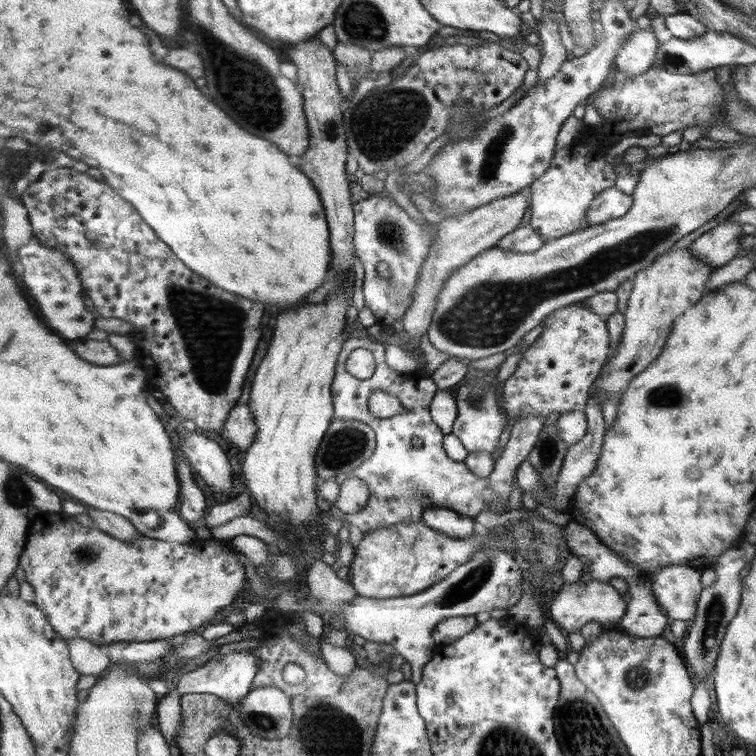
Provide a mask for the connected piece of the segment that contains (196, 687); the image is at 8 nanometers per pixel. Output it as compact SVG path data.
M235 651L229 655L219 656L219 659L210 659L202 667L190 671L188 674L182 675L178 681L176 692L184 693L210 693L225 700L234 708L241 700L253 689L253 678L258 672L259 660L255 654L249 651Z

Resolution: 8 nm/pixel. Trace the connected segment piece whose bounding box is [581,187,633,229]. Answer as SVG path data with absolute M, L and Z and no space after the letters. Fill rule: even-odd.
M610 187L599 192L588 207L585 223L581 226L581 229L604 224L608 220L619 219L628 212L632 203L631 195L616 187Z

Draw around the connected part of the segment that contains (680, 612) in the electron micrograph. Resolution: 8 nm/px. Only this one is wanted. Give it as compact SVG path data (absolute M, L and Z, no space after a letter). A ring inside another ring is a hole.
M674 564L656 570L650 578L653 595L656 597L661 608L673 620L687 620L689 622L695 617L697 602L701 593L701 570L691 566Z

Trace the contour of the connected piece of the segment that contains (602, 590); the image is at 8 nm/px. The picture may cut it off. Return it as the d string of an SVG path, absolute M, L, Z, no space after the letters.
M592 580L587 584L572 583L562 585L553 596L550 606L550 617L556 626L564 633L578 633L587 623L595 620L600 624L615 622L616 624L624 616L627 609L627 596L618 593L610 583Z

